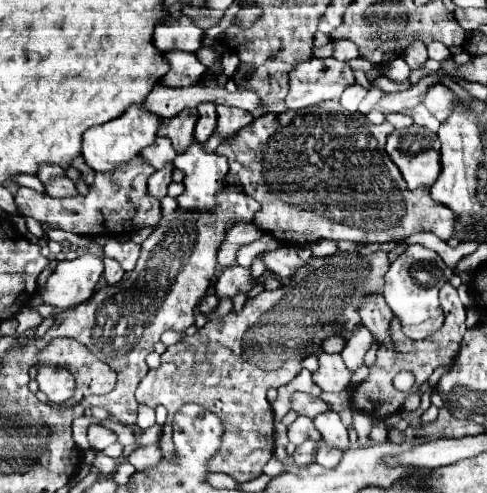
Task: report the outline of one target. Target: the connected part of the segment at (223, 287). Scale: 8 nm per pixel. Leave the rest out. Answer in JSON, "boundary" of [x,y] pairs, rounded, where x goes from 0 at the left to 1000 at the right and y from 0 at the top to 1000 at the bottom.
{"boundary":[[[483,538],[483,542],[462,546],[437,582],[450,606],[462,606],[462,602],[478,606],[487,594],[507,594],[520,582],[520,566],[511,558],[511,546]]]}

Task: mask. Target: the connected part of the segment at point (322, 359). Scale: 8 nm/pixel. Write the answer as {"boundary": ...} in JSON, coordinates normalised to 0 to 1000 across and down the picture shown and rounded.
{"boundary":[[[655,720],[655,748],[643,757],[643,773],[671,797],[700,797],[721,777],[721,753],[708,744],[700,720]]]}

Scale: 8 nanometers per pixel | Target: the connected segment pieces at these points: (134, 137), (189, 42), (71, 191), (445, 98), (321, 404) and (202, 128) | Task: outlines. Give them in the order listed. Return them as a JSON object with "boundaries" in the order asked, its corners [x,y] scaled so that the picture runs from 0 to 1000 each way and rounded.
{"boundaries":[[[[290,213],[265,217],[265,225],[248,233],[248,241],[232,241],[224,249],[211,249],[207,258],[187,258],[183,266],[175,266],[166,310],[191,347],[228,351],[240,335],[269,327],[273,318],[285,314],[294,298],[314,290],[322,258],[326,241],[318,233],[302,233],[302,225],[290,225]]],[[[372,34],[368,43],[355,47],[331,47],[318,55],[314,67],[314,91],[326,103],[405,103],[413,95],[417,79],[417,59],[409,59],[388,34]]],[[[117,359],[117,363],[105,363],[97,375],[97,396],[113,400],[113,404],[125,404],[125,400],[154,400],[162,387],[158,387],[158,375],[142,363],[142,359]]],[[[893,168],[877,176],[869,213],[906,245],[914,233],[922,233],[922,201],[930,201],[930,185],[906,168]]],[[[602,797],[598,801],[598,830],[606,830],[614,842],[643,850],[651,838],[671,834],[671,817],[659,809],[647,809],[630,797]]],[[[413,209],[405,217],[405,225],[409,225],[409,241],[400,254],[398,278],[405,288],[421,290],[437,274],[441,254],[446,254],[441,213],[437,209]]]]}

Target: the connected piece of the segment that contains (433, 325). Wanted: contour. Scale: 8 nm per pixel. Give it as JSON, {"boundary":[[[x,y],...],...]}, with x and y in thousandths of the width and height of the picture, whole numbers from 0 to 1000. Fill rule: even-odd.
{"boundary":[[[840,497],[840,505],[803,533],[791,554],[786,602],[803,631],[823,647],[828,675],[840,688],[873,688],[910,659],[910,631],[901,623],[897,594],[930,558],[934,554],[910,533],[910,525],[869,497]]]}

